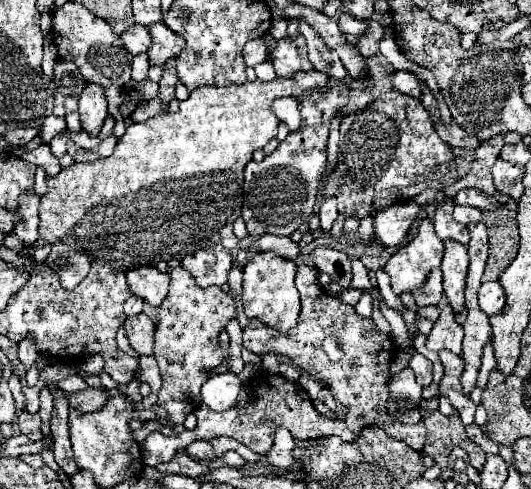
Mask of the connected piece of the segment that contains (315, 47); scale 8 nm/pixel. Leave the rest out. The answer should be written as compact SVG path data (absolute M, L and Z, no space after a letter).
M297 22L297 24L299 24L299 34L305 36L307 40L309 60L313 68L329 74L335 80L345 80L347 72L339 60L339 54L335 54L335 50L327 50L327 44L323 42L323 38L319 38L319 34L315 34L315 30L311 30L311 26L307 26L305 22Z

